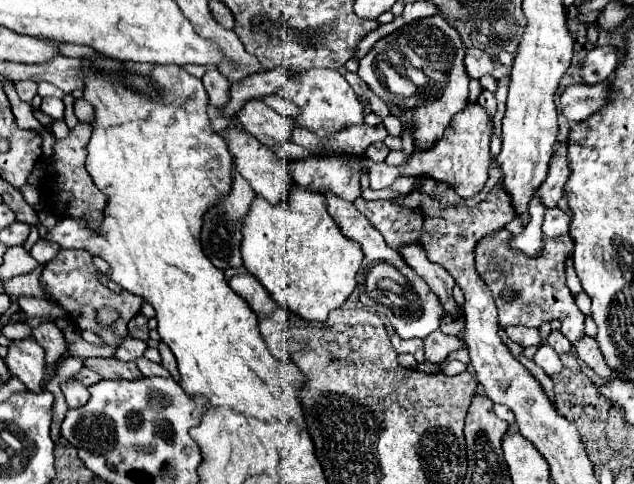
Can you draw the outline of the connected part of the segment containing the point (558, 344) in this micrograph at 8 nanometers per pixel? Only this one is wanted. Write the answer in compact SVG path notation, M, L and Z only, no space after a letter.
M552 330L546 342L548 342L558 354L566 354L566 352L570 352L570 348L572 348L572 344L562 336L560 330Z

